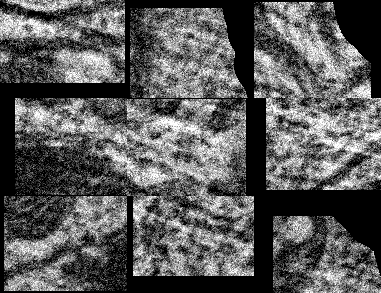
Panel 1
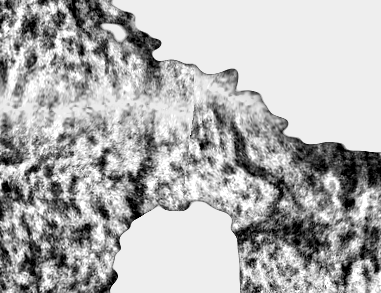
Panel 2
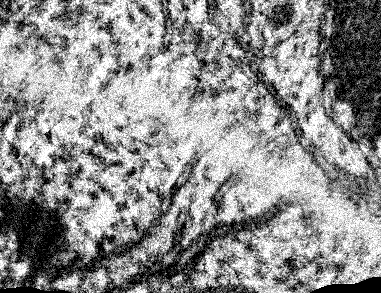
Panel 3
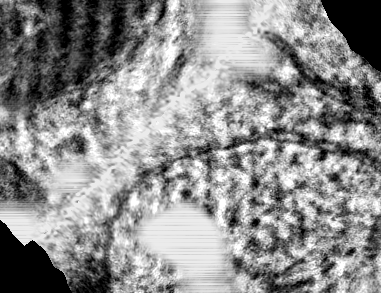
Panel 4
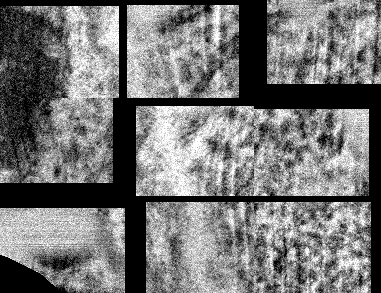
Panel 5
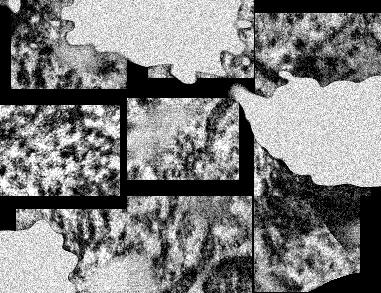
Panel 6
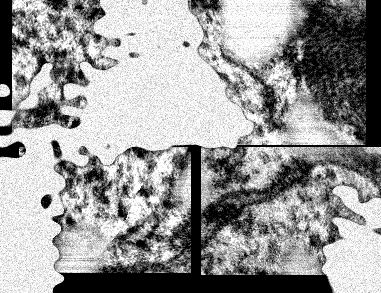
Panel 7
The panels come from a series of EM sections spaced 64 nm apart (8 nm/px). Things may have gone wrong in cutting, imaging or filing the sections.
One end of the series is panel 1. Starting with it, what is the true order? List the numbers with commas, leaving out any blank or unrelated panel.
1, 7, 2, 6, 5, 3, 4

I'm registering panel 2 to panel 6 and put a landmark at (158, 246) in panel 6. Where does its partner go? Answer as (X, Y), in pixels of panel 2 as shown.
(106, 65)

